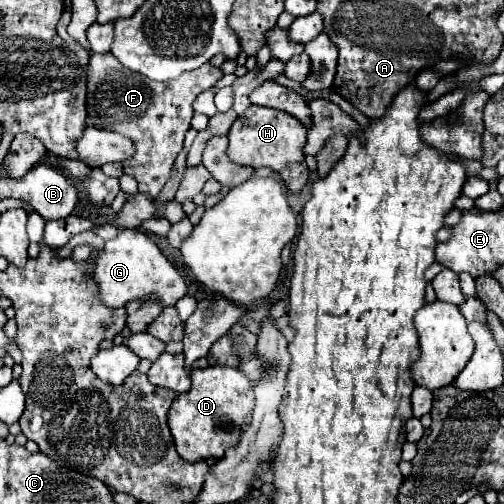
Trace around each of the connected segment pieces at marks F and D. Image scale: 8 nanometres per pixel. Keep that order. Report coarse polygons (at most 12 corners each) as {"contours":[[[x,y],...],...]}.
{"contours":[[[92,55],[88,125],[132,139],[122,165],[156,197],[220,69],[158,83]],[[192,369],[168,411],[188,463],[236,447],[254,403],[240,369]]]}

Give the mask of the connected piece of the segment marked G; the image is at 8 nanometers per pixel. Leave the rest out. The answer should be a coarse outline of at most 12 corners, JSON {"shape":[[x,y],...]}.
{"shape":[[120,229],[86,259],[106,307],[158,297],[186,283],[142,231]]}

